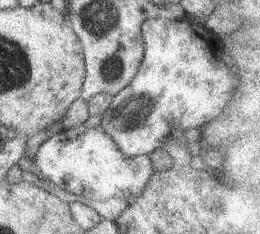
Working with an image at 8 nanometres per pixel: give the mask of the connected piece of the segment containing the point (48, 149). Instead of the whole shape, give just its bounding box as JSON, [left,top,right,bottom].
[33,125,155,202]

